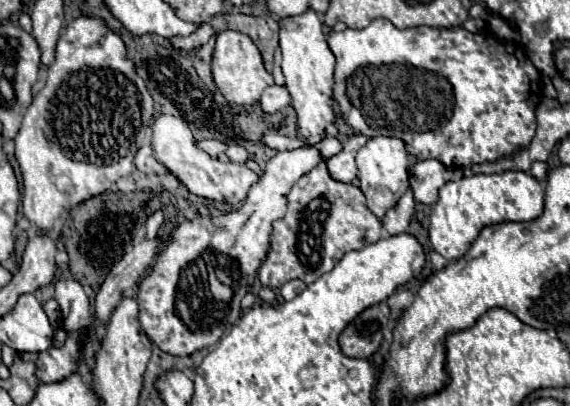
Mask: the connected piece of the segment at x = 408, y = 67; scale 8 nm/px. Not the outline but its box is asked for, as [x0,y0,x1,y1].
[327,19,539,167]

